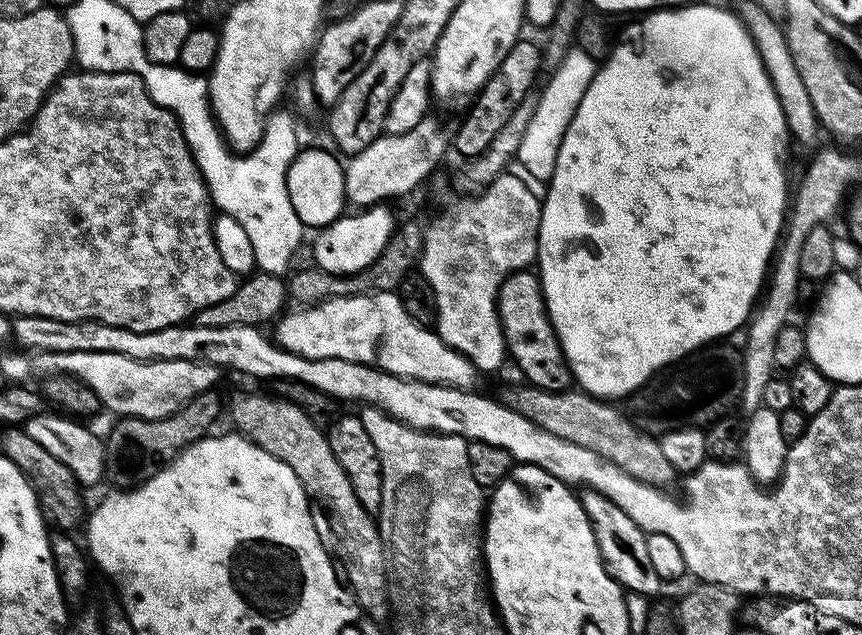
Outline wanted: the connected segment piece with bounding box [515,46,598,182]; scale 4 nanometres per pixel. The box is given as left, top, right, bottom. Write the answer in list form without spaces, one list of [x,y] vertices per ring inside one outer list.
[[[576,46],[566,52],[564,61],[559,66],[551,69],[546,80],[551,88],[546,88],[548,92],[539,91],[540,101],[537,109],[526,132],[522,135],[522,144],[515,155],[515,159],[520,160],[521,166],[525,168],[523,171],[533,181],[534,179],[544,180],[543,182],[551,181],[554,166],[558,162],[558,150],[562,146],[562,138],[578,110],[578,102],[582,102],[584,92],[596,76],[597,67],[597,61]]]

